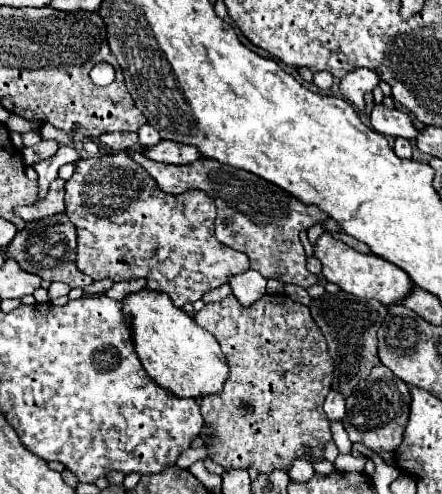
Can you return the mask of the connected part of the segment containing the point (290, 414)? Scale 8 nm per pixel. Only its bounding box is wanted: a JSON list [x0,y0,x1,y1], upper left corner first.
[195,295,333,473]

